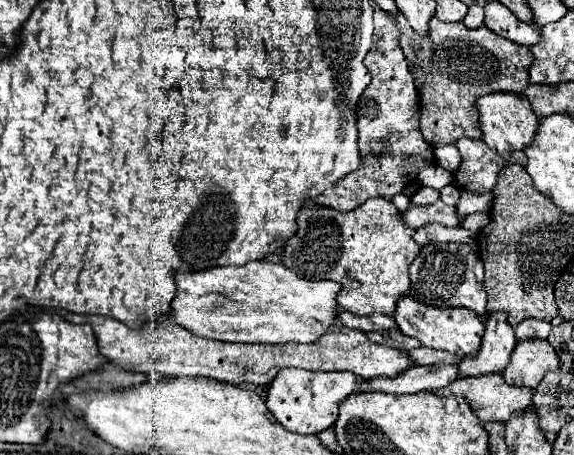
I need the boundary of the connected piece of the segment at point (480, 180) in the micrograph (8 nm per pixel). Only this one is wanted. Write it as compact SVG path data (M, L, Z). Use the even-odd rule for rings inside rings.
M460 138L456 142L462 154L460 170L456 170L456 182L460 188L484 194L494 188L496 176L504 164L522 164L526 166L526 154L524 152L512 152L512 154L494 154L484 140L472 140L472 138Z

